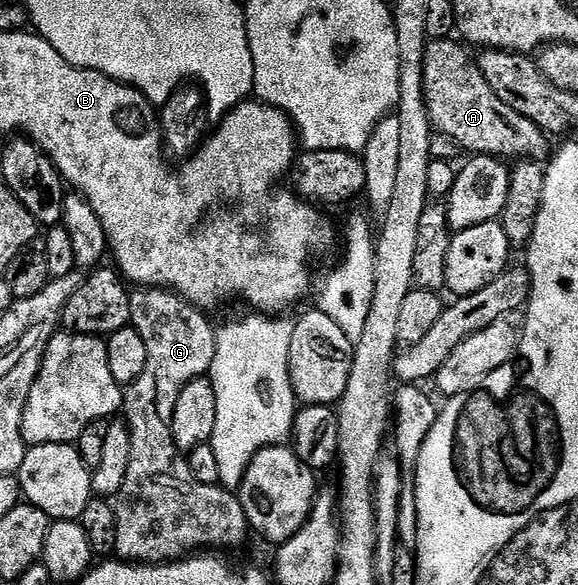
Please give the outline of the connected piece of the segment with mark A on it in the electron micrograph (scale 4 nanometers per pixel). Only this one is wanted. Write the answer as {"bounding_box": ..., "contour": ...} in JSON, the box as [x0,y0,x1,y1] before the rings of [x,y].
{"bounding_box":[423,38,549,161],"contour":[[[454,38],[428,42],[423,53],[423,93],[427,115],[436,132],[448,135],[459,147],[471,155],[518,157],[543,161],[548,158],[549,136],[529,117],[521,117],[517,109],[509,109],[481,77],[481,69],[474,58],[467,56],[466,46],[458,47]]]}

